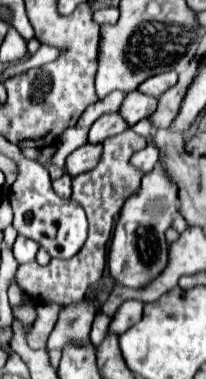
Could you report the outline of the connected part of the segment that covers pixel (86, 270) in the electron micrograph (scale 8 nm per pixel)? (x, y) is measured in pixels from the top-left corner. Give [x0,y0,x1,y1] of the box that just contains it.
[16,129,146,305]

